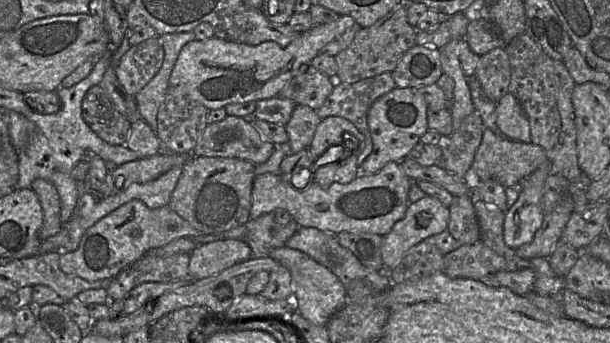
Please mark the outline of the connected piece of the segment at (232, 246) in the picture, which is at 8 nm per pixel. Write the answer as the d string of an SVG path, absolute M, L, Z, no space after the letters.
M227 239L201 244L190 253L189 277L192 280L212 277L251 258L251 249L243 240Z

